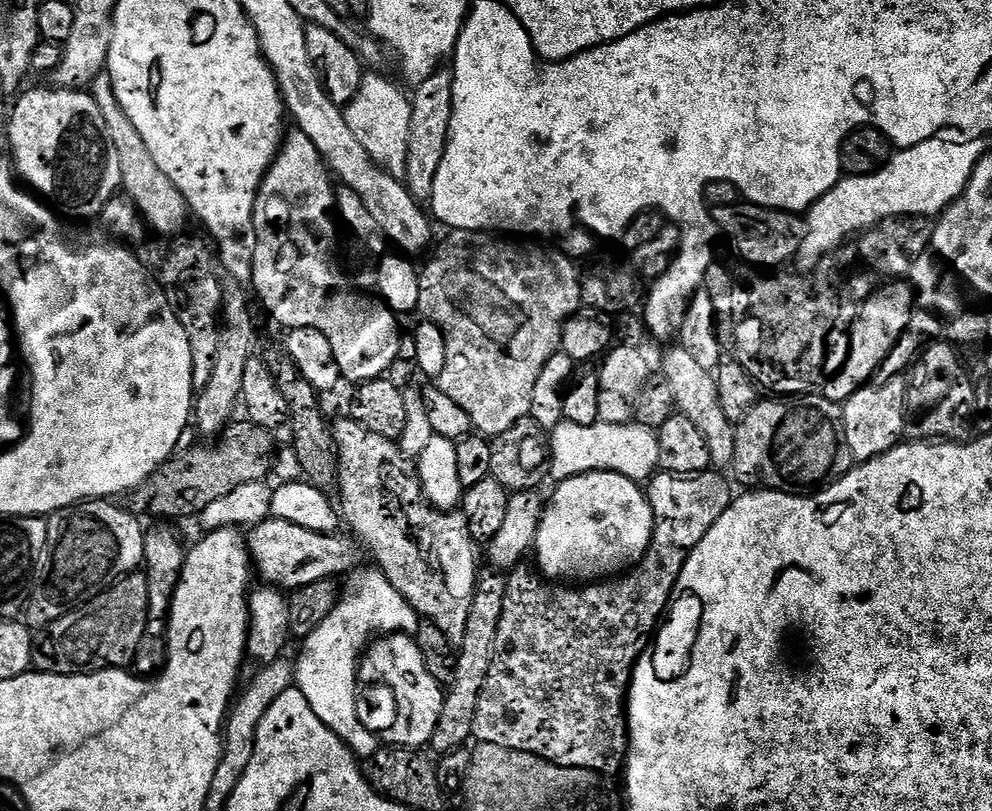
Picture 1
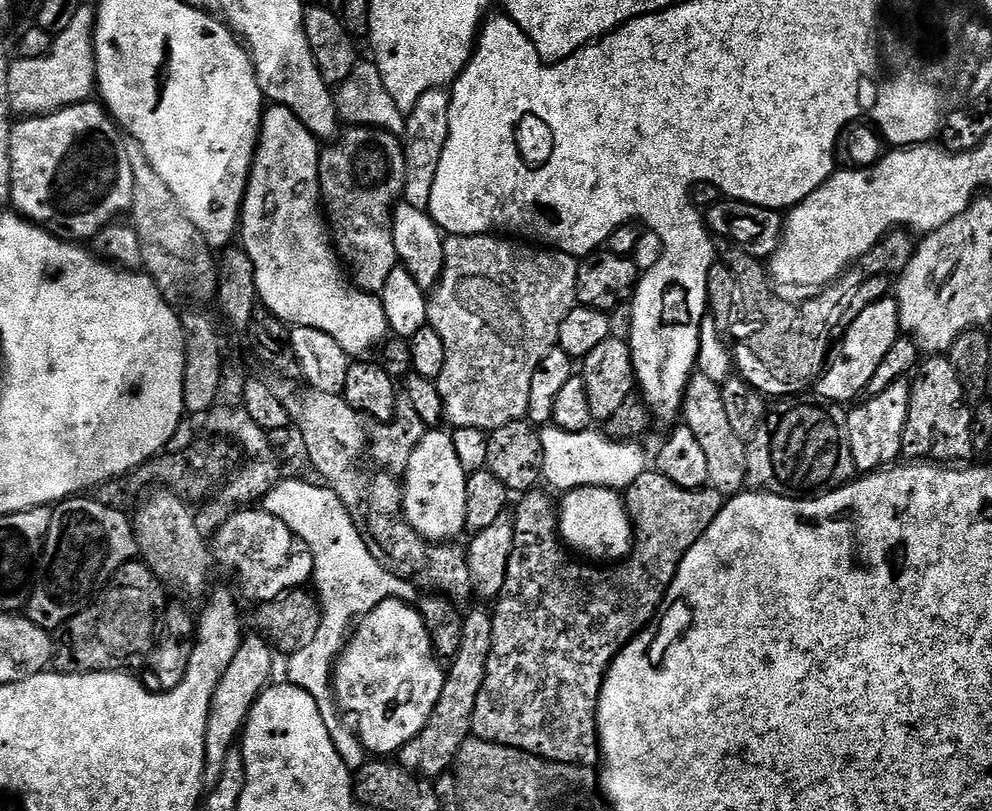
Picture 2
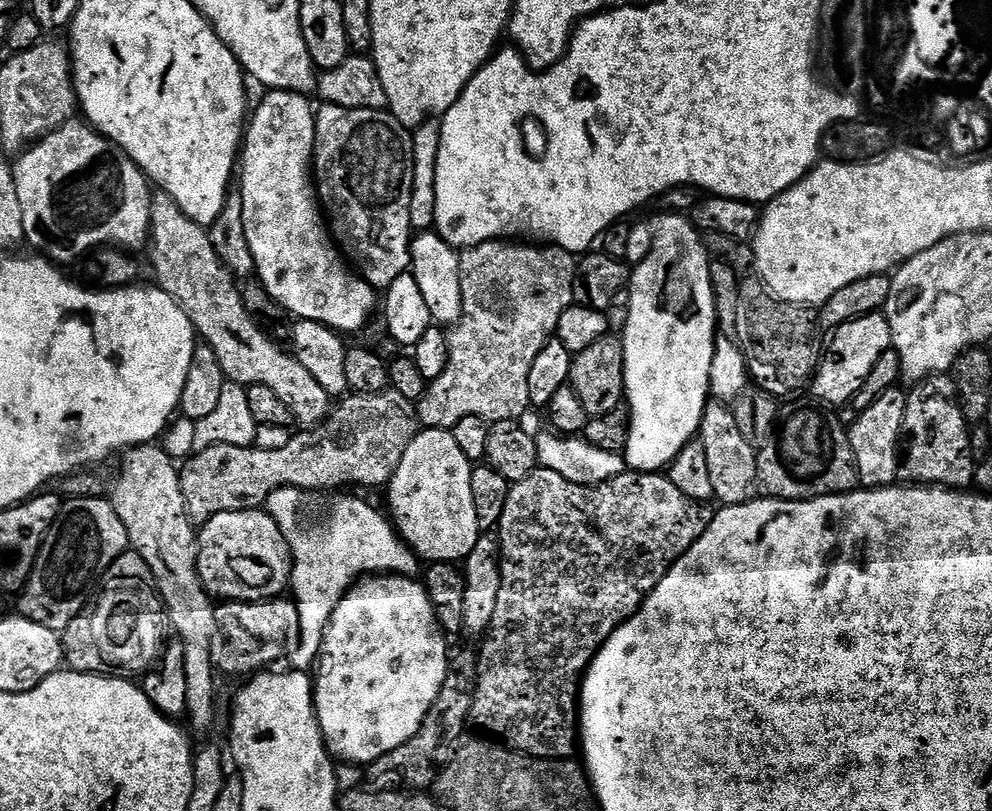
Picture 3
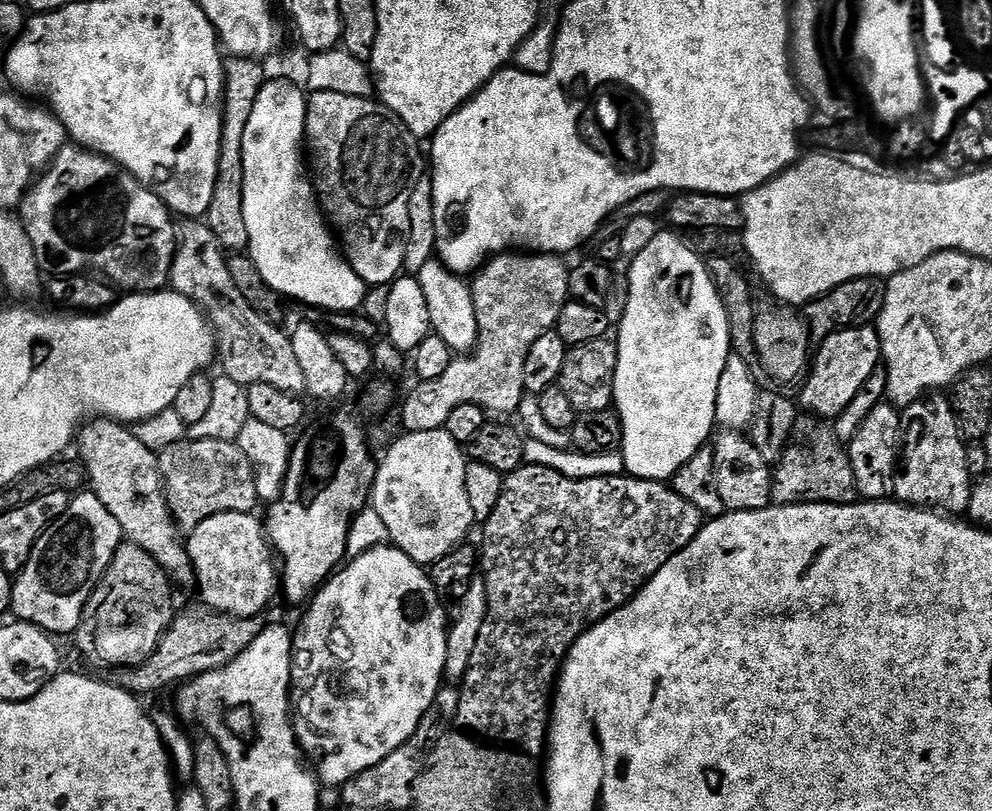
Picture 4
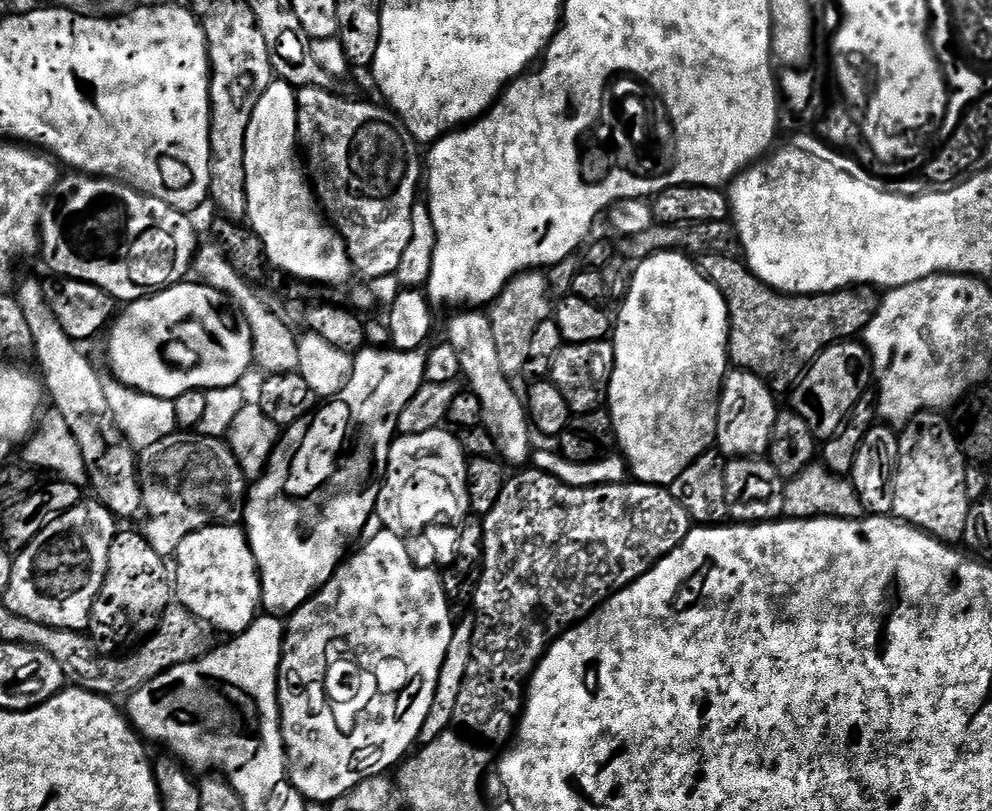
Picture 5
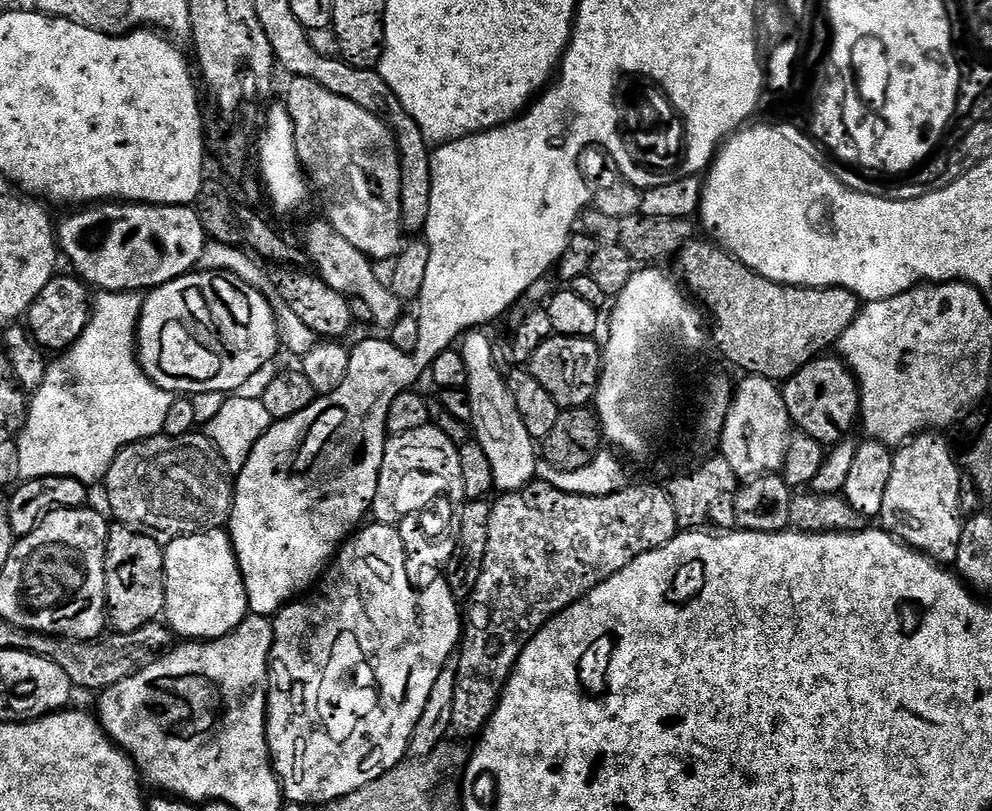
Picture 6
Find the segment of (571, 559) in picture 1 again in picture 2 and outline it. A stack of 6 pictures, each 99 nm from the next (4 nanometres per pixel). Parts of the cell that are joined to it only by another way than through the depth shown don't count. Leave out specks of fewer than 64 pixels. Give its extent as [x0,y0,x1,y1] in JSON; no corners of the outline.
[558,488,632,562]

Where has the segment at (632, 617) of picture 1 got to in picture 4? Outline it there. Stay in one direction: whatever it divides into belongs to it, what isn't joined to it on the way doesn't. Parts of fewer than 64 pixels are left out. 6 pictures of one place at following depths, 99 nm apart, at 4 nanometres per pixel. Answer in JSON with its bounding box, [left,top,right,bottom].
[454,464,702,757]

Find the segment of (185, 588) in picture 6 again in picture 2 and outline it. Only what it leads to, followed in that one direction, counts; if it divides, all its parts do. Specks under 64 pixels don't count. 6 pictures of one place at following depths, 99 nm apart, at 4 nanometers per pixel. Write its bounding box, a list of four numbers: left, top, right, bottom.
[210,506,312,602]

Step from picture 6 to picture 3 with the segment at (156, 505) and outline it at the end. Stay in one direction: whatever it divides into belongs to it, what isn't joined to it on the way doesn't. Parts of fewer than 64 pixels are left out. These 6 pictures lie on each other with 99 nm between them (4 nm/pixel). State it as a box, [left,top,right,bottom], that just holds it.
[179,390,417,526]

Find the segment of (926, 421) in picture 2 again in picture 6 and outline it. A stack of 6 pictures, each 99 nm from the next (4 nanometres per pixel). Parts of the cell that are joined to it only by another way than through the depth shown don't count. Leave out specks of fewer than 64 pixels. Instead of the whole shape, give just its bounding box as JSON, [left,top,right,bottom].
[878,435,965,566]

